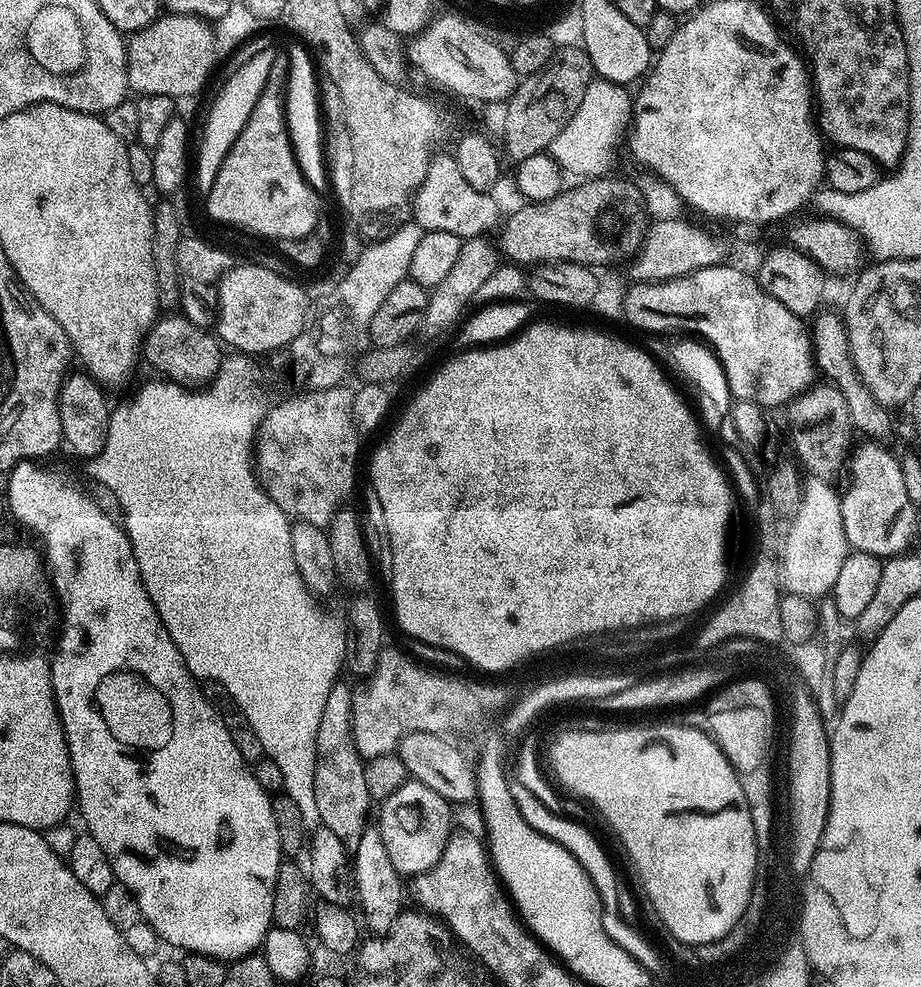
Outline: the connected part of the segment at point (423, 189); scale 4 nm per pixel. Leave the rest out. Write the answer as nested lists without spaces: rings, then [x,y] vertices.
[[[452,154],[441,160],[440,157],[433,159],[428,176],[421,182],[410,205],[410,216],[423,226],[425,232],[445,232],[461,238],[483,237],[492,227],[495,229],[501,219],[500,208],[492,194],[474,190],[474,186],[462,178],[462,170],[458,170],[458,162]]]

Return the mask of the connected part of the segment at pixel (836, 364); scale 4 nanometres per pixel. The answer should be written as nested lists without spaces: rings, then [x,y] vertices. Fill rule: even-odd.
[[[817,311],[810,320],[810,341],[812,344],[812,355],[817,369],[824,371],[823,379],[829,384],[833,384],[838,390],[842,390],[842,398],[846,398],[848,407],[848,419],[852,421],[853,429],[868,432],[874,438],[884,438],[892,428],[892,418],[888,414],[889,409],[883,404],[879,404],[870,394],[870,390],[862,382],[858,370],[852,361],[850,354],[850,342],[848,332],[844,329],[844,321],[839,315],[832,312]]]

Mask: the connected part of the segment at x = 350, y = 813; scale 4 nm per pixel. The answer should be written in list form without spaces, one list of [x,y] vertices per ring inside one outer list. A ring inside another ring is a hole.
[[[338,682],[326,697],[326,706],[322,709],[322,722],[318,722],[318,738],[316,739],[316,765],[314,766],[314,802],[318,802],[320,824],[334,830],[338,838],[346,846],[355,846],[362,838],[364,829],[369,827],[368,804],[370,797],[366,790],[366,774],[364,773],[365,759],[358,754],[352,733],[352,702],[354,688],[344,682]]]

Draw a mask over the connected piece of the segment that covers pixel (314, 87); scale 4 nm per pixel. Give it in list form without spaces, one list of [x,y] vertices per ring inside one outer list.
[[[296,42],[286,52],[288,58],[288,87],[286,89],[286,115],[288,134],[292,137],[292,151],[304,171],[308,185],[317,193],[327,193],[330,188],[330,173],[326,167],[326,140],[322,135],[322,100],[318,95],[318,73],[314,61],[303,43]]]

